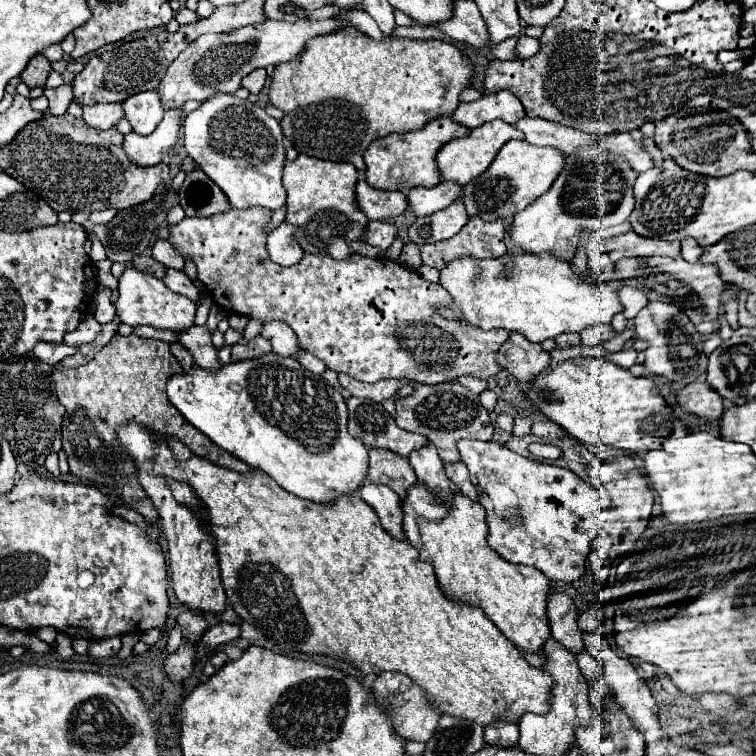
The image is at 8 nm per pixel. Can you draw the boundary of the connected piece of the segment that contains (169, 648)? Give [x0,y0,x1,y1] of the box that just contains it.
[166,625,182,654]

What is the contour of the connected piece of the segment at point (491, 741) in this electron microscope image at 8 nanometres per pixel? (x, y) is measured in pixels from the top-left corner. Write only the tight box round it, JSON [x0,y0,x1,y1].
[485,721,519,747]

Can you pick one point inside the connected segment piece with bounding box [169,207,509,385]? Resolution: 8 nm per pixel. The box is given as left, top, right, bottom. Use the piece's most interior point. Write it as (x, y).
(373, 319)

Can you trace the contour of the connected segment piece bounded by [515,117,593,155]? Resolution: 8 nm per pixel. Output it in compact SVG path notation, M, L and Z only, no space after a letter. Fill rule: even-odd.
M525 117L523 121L515 123L515 127L525 133L525 141L533 145L541 145L541 147L555 147L565 155L571 155L581 145L589 145L593 141L591 135L583 135L581 131L569 129L545 119Z

